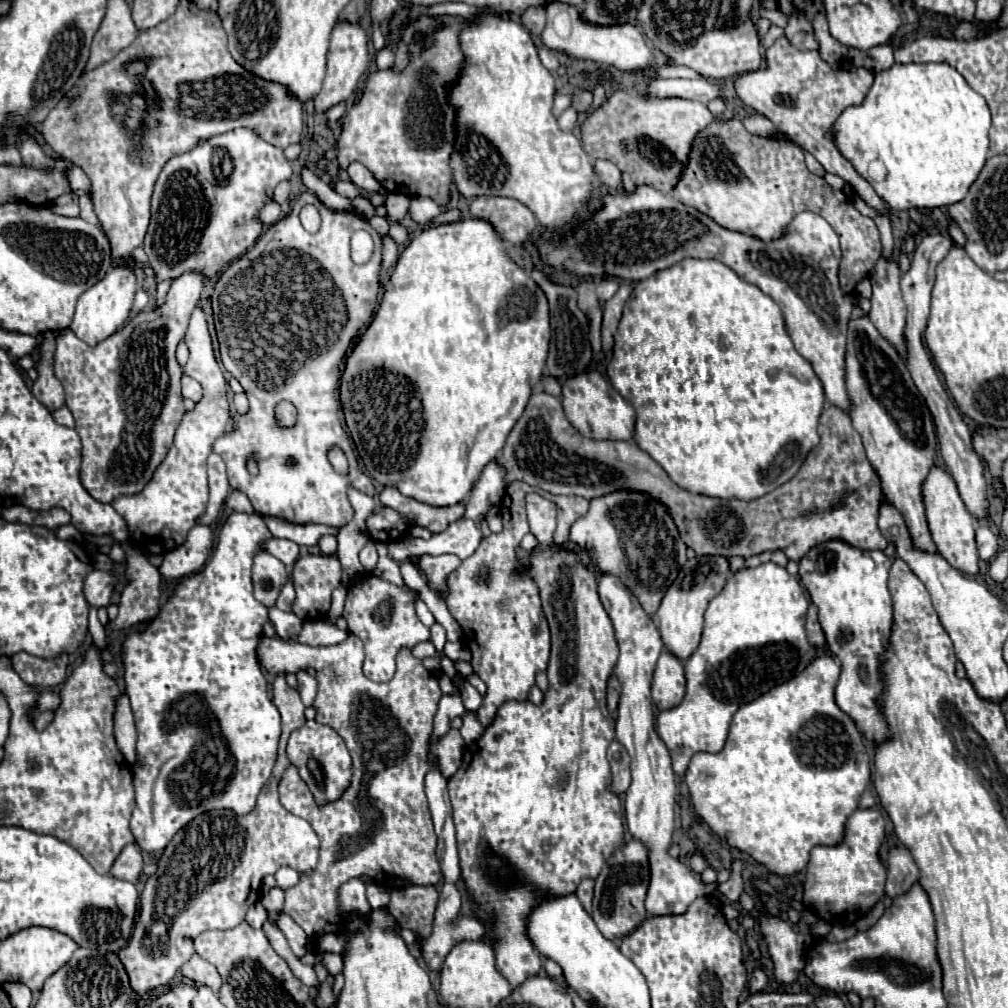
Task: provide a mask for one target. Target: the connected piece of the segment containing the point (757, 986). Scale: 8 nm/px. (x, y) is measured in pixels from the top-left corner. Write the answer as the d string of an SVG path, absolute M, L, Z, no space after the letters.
M756 969L756 971L752 973L752 977L750 977L750 991L752 991L752 993L764 991L766 985L768 985L768 977L766 977L766 973L764 973L762 969Z

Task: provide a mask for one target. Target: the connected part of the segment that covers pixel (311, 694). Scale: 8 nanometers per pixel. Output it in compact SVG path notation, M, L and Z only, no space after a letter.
M298 671L298 693L300 693L306 707L310 707L314 703L316 691L318 691L316 679L312 675L308 675L306 671Z

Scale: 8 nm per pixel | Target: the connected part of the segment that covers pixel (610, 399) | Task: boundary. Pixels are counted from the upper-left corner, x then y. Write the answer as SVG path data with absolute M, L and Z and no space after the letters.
M580 373L578 377L570 377L562 385L562 405L566 411L568 421L576 431L580 431L584 437L590 439L612 439L612 441L624 441L632 439L634 435L634 421L636 413L634 407L618 395L618 391L598 373Z

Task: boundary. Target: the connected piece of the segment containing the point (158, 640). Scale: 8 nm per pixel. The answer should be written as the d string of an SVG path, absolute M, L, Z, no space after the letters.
M232 513L218 533L218 545L202 571L180 579L146 631L128 633L122 643L126 693L130 697L138 743L136 753L148 761L160 761L152 793L152 821L134 827L140 849L162 851L172 837L200 813L230 809L246 815L254 809L262 785L270 779L280 739L280 713L268 697L266 677L256 657L262 627L268 621L266 607L252 595L252 557L258 543L270 537L260 515Z

